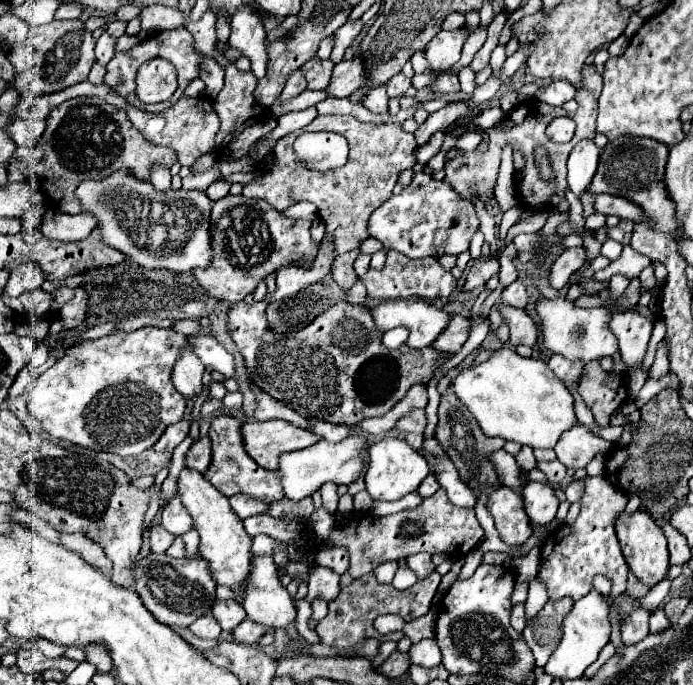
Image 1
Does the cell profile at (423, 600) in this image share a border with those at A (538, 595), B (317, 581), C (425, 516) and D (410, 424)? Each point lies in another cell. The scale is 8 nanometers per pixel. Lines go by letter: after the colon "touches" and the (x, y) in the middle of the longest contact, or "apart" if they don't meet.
A: apart
B: touches (337, 596)
C: touches (364, 574)
D: apart

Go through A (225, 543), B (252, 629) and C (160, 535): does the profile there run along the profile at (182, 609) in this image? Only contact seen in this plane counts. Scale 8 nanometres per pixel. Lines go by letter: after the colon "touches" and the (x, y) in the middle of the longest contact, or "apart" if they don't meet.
A: touches (209, 567)
B: apart
C: touches (158, 552)

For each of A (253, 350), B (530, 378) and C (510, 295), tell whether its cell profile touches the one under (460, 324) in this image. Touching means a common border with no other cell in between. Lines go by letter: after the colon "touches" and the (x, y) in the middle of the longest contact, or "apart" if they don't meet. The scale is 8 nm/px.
A: touches (442, 350)
B: apart
C: apart

